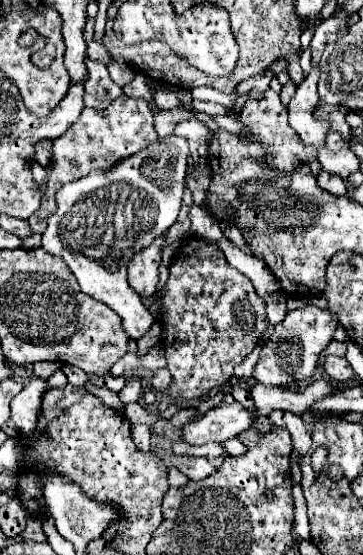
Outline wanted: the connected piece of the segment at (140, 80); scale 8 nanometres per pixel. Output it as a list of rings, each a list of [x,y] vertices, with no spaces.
[[[142,73],[135,74],[133,81],[123,88],[123,93],[137,99],[150,100],[151,90],[147,77]]]

